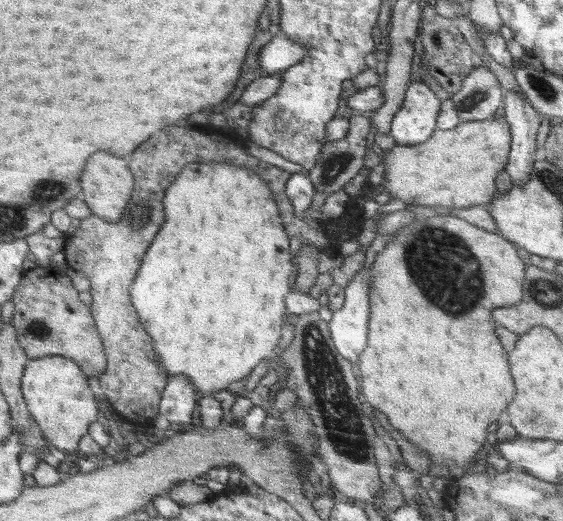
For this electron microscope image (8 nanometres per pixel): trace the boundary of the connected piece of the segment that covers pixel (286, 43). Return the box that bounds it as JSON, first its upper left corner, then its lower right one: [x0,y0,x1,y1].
[261,31,307,76]

